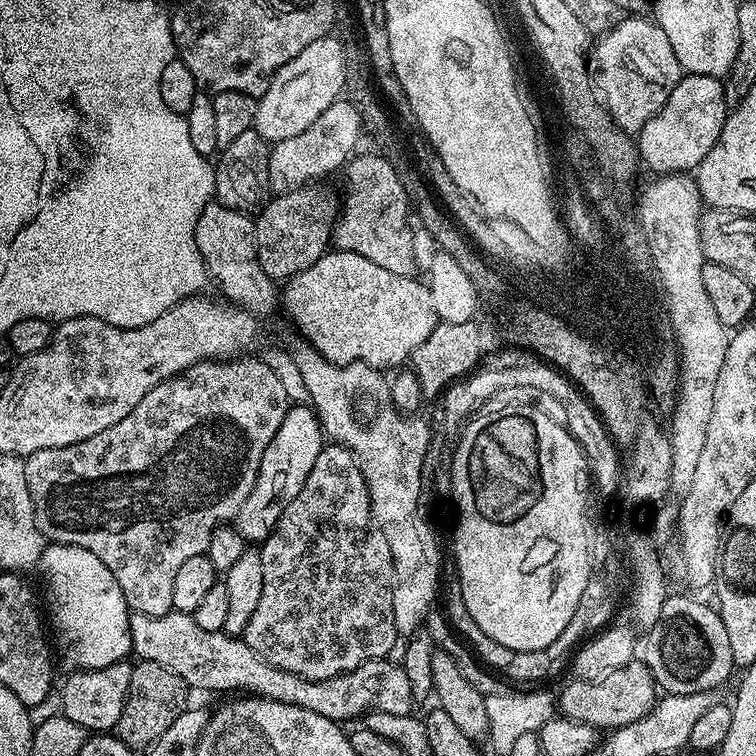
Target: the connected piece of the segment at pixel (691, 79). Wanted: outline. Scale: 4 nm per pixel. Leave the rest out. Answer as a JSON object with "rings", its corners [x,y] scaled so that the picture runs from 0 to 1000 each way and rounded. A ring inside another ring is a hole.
{"rings":[[[901,99],[897,114],[892,114],[886,130],[881,130],[876,146],[870,146],[870,151],[865,151],[865,156],[860,156],[860,161],[854,161],[844,177],[844,206],[851,221],[853,217],[864,222],[868,230],[905,230],[926,218],[934,204],[944,198],[944,188],[950,188],[966,147],[958,128],[958,114],[959,107],[948,102]]]}

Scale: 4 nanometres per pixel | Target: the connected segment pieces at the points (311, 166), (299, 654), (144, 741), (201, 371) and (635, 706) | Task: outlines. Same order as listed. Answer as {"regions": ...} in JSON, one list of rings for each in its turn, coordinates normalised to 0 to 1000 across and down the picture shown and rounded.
{"regions":[[[[459,130],[443,132],[399,177],[370,185],[358,192],[357,250],[361,255],[388,254],[418,241],[422,233],[434,233],[460,216],[460,196],[474,196],[479,160],[475,147]]],[[[443,585],[430,586],[427,595],[421,601],[421,611],[415,611],[415,622],[410,632],[405,632],[405,643],[399,643],[399,648],[394,648],[394,659],[389,659],[389,664],[378,669],[373,685],[368,685],[365,698],[354,708],[353,714],[348,716],[343,731],[347,738],[347,791],[341,791],[341,802],[331,816],[320,845],[354,878],[368,881],[373,886],[384,886],[407,899],[435,899],[454,889],[467,889],[474,881],[491,873],[509,872],[516,854],[525,844],[521,828],[521,796],[519,795],[521,769],[516,717],[511,706],[505,706],[505,701],[497,693],[497,687],[492,683],[487,639],[481,636],[476,614],[462,593],[454,593]]],[[[185,873],[172,892],[172,913],[167,918],[167,934],[161,934],[161,950],[152,960],[152,972],[176,992],[189,992],[202,984],[230,956],[251,931],[251,911],[243,898],[209,876]]],[[[319,468],[311,474],[262,479],[245,492],[237,492],[234,497],[206,508],[183,532],[183,537],[177,537],[177,542],[172,542],[172,548],[161,553],[161,558],[151,558],[151,563],[135,569],[135,574],[124,574],[124,579],[114,579],[98,590],[50,595],[32,608],[34,643],[45,664],[50,701],[58,708],[60,716],[70,720],[97,720],[127,733],[140,746],[142,754],[151,759],[175,810],[187,810],[194,815],[218,815],[221,810],[229,808],[230,759],[235,759],[235,753],[250,738],[274,731],[278,712],[286,698],[311,689],[320,664],[325,664],[325,659],[331,659],[331,648],[336,648],[347,601],[352,590],[357,590],[357,579],[368,574],[368,563],[373,563],[373,553],[378,553],[382,538],[378,515],[373,512],[368,495],[354,483],[353,475],[337,476],[333,468]]],[[[845,870],[790,899],[753,899],[753,905],[738,915],[739,940],[751,951],[778,958],[790,966],[813,966],[833,955],[844,955],[844,950],[860,944],[870,925],[868,898]]]]}

